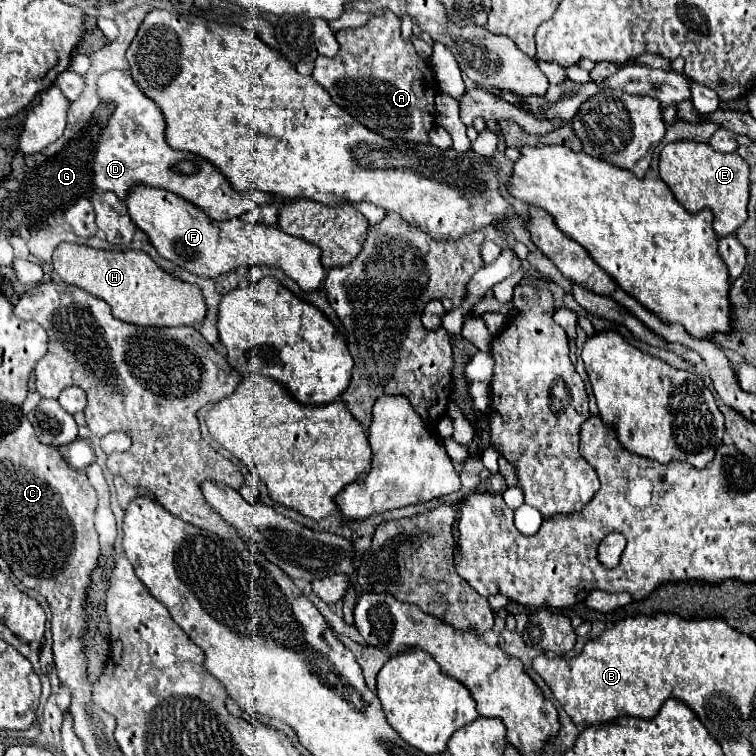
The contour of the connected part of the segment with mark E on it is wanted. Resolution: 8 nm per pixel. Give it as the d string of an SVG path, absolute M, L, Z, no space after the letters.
M671 142L661 150L659 176L687 212L695 214L703 208L713 212L713 230L719 238L735 234L747 220L749 164L737 152L721 154L703 142Z

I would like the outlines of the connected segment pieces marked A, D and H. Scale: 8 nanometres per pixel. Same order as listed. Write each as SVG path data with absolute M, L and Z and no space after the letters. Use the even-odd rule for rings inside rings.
M385 12L371 18L361 28L335 32L335 38L339 42L339 52L333 58L315 60L313 70L313 78L331 94L333 102L349 112L357 122L377 132L379 136L385 136L387 140L429 144L429 130L435 126L435 96L439 94L439 86L427 60L417 54L409 40L403 40L401 20L393 12Z
M111 70L97 78L97 94L104 100L117 104L107 128L101 132L95 164L93 164L93 192L113 192L119 200L125 200L131 188L135 186L151 186L163 188L187 202L193 202L199 210L203 210L211 220L229 220L235 216L243 216L247 210L253 210L259 204L271 204L277 196L265 192L235 192L223 174L217 172L213 164L207 164L205 158L195 154L177 152L167 148L165 142L165 120L159 114L159 108L133 84L129 72Z
M65 242L53 252L53 268L63 282L105 300L115 318L135 326L193 326L207 312L199 286L173 278L139 250L107 252Z

